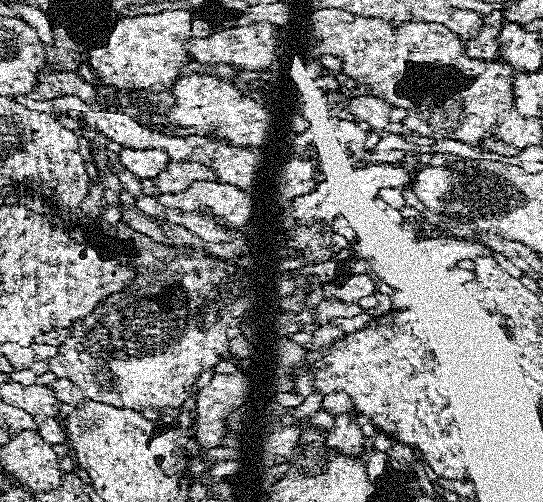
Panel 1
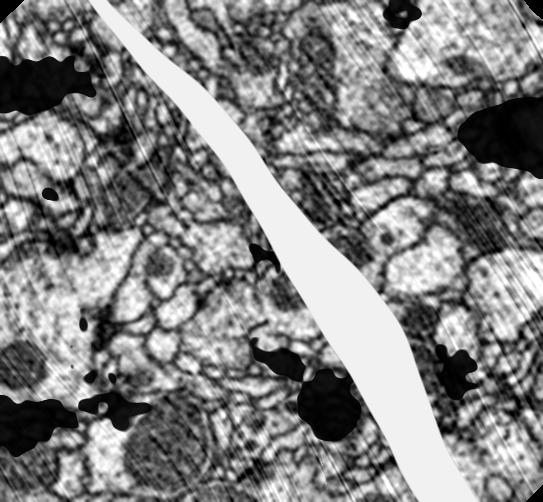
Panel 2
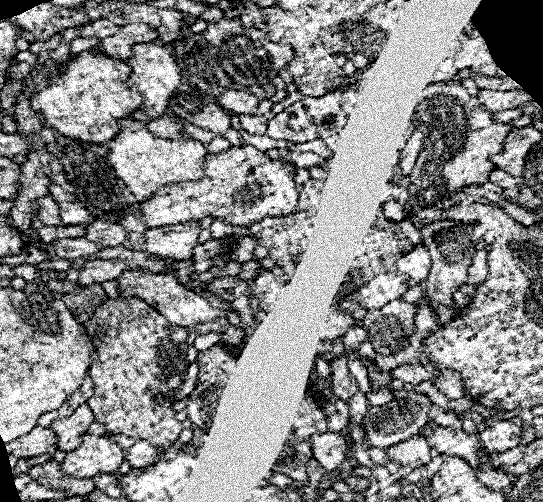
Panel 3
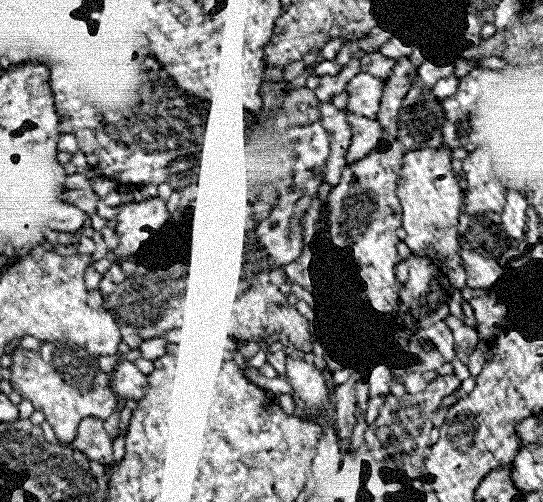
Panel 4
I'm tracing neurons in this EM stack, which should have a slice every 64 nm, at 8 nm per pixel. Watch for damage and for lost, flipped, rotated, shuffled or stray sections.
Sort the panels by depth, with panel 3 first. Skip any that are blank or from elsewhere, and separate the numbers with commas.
3, 2, 1, 4

